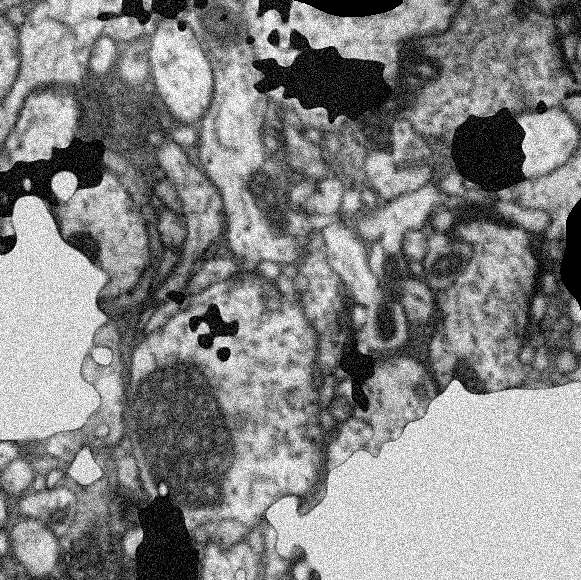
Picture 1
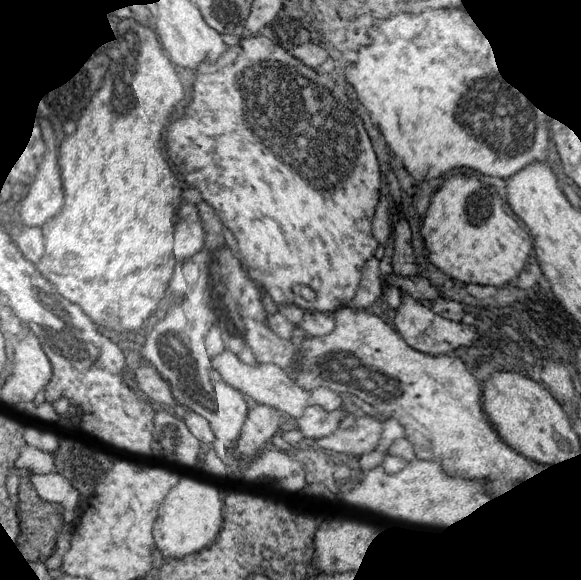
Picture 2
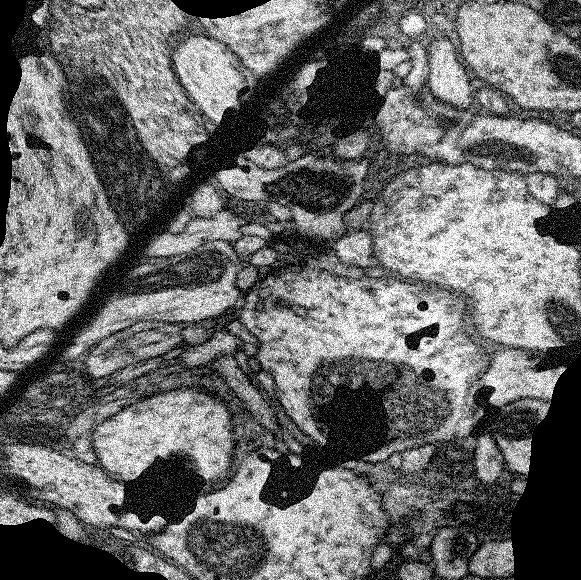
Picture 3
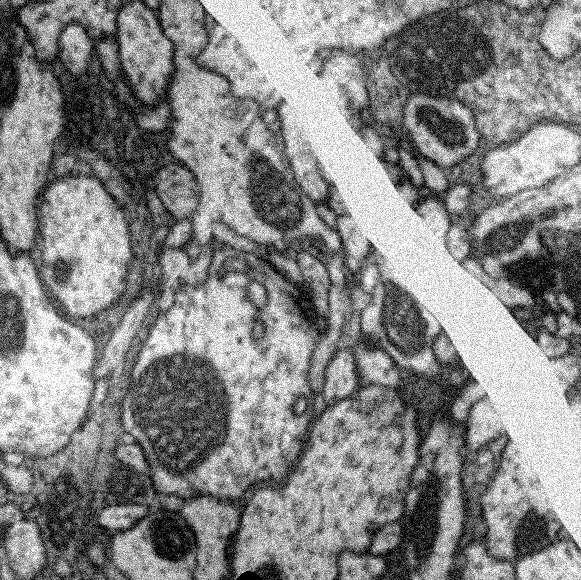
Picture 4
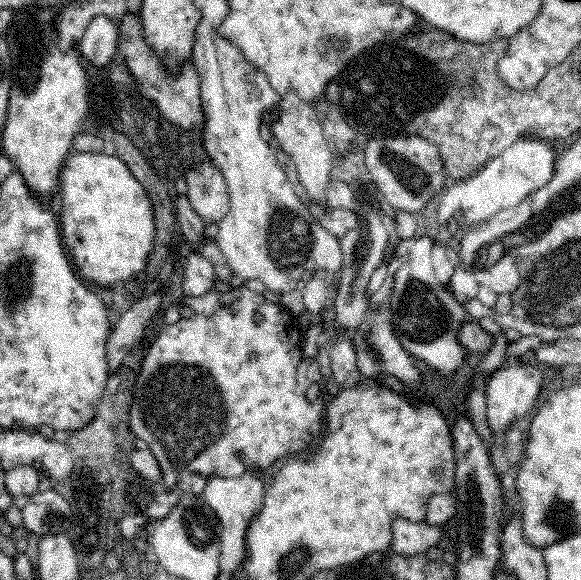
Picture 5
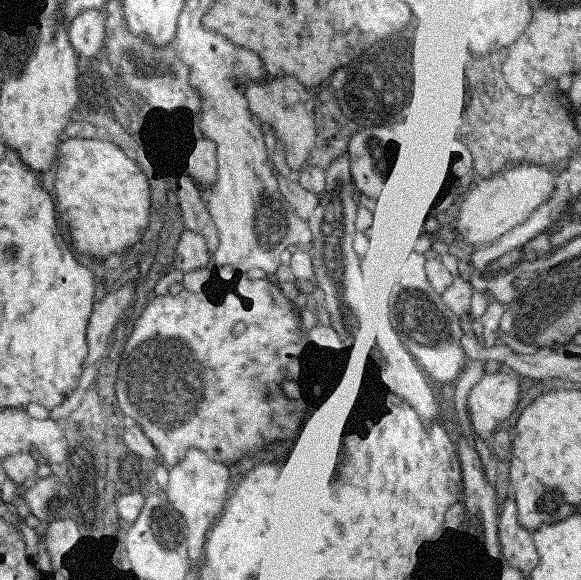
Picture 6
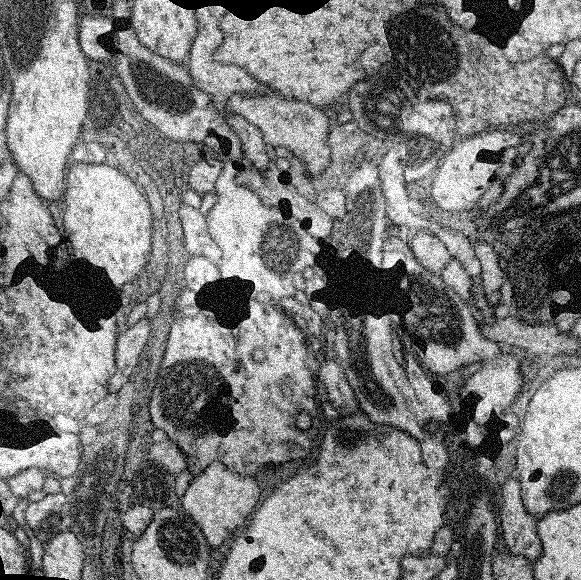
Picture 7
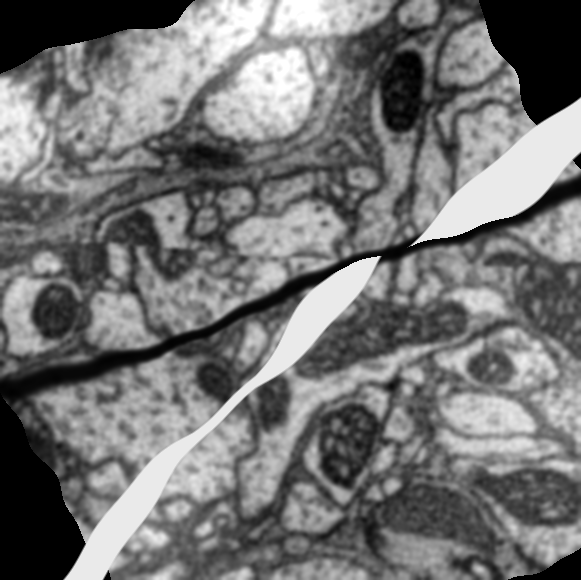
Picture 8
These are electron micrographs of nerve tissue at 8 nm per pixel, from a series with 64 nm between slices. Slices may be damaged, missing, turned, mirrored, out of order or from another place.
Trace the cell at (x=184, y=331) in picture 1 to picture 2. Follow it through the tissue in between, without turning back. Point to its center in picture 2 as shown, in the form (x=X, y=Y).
(x=278, y=155)

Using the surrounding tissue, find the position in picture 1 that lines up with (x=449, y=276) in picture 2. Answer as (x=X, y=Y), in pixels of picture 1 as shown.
(x=148, y=225)

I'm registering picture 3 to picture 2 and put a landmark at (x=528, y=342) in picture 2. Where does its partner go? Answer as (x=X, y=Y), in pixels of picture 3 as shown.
(x=31, y=409)

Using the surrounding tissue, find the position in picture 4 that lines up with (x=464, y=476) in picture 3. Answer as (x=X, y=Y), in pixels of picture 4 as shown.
(x=104, y=498)

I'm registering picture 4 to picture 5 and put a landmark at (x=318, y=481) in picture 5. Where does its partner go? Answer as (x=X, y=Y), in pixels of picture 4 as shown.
(x=284, y=506)

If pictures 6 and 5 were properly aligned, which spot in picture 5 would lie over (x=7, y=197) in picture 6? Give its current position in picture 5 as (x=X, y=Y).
(x=14, y=213)

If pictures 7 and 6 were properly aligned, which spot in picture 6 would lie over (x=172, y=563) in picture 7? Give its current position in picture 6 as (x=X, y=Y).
(x=161, y=546)

